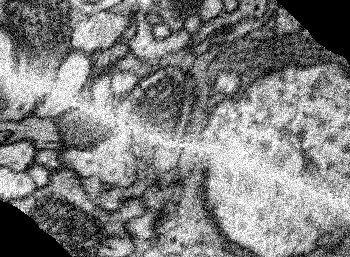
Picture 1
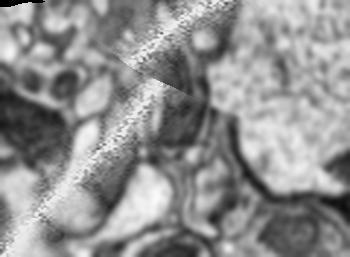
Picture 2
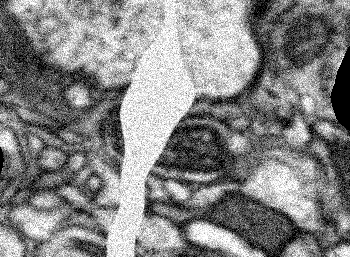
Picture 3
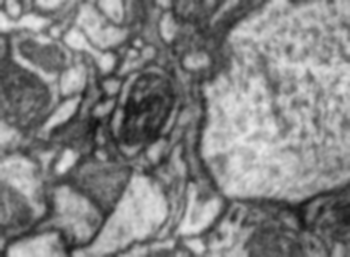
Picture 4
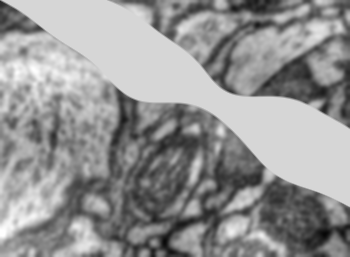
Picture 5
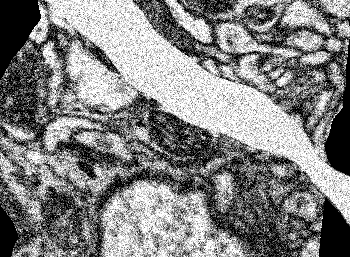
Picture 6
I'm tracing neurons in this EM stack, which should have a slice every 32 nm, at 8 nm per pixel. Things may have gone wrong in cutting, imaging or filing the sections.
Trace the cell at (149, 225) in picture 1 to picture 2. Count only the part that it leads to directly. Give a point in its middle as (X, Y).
(205, 227)

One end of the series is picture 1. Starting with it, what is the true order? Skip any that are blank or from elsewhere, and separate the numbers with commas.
1, 3, 6, 2, 4, 5

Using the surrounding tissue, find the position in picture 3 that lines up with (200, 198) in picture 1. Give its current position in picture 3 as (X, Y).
(254, 97)

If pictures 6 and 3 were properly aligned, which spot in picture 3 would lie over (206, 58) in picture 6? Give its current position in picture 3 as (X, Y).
(187, 201)

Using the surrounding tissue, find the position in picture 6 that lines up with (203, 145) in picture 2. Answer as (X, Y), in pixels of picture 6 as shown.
(149, 147)

